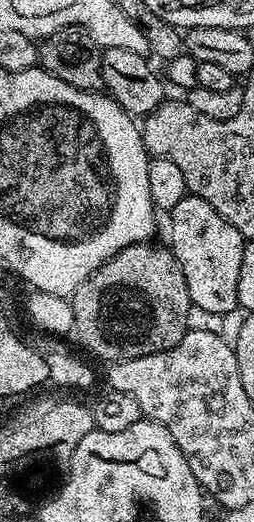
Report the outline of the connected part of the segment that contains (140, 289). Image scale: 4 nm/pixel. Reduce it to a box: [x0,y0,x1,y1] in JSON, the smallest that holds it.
[72,242,192,362]

